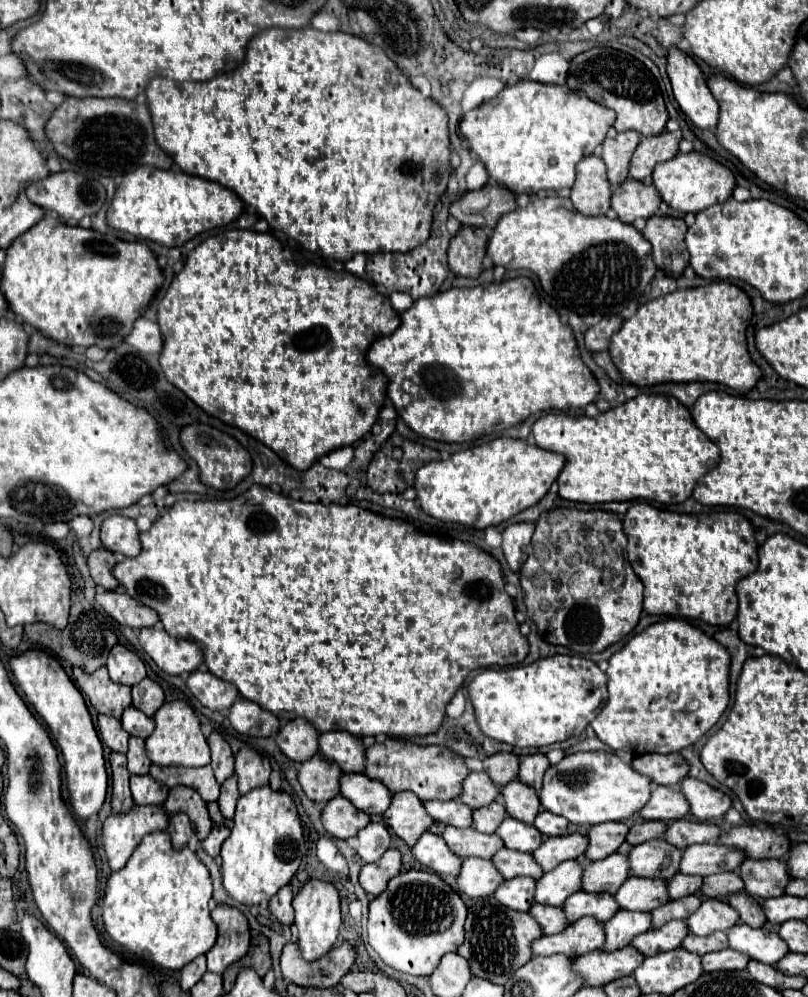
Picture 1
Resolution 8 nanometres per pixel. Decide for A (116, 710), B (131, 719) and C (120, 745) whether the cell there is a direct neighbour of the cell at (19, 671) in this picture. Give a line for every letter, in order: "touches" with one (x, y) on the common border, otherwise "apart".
A: touches (77, 687)
B: apart
C: touches (99, 736)

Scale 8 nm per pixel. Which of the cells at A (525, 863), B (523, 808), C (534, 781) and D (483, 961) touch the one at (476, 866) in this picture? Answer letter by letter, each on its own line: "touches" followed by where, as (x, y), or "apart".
A: touches (497, 869)
B: apart
C: apart
D: touches (484, 896)

